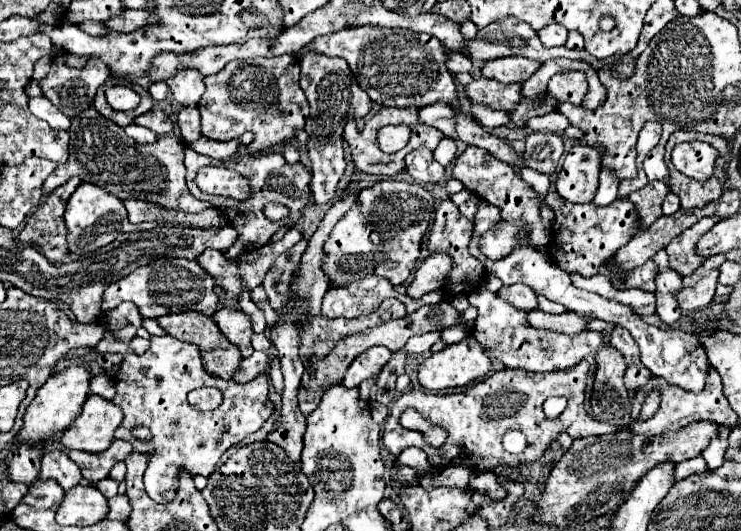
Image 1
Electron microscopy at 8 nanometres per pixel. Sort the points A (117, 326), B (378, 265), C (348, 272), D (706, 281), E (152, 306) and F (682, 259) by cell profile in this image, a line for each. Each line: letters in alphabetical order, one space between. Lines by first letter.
A
B C
D
E
F

